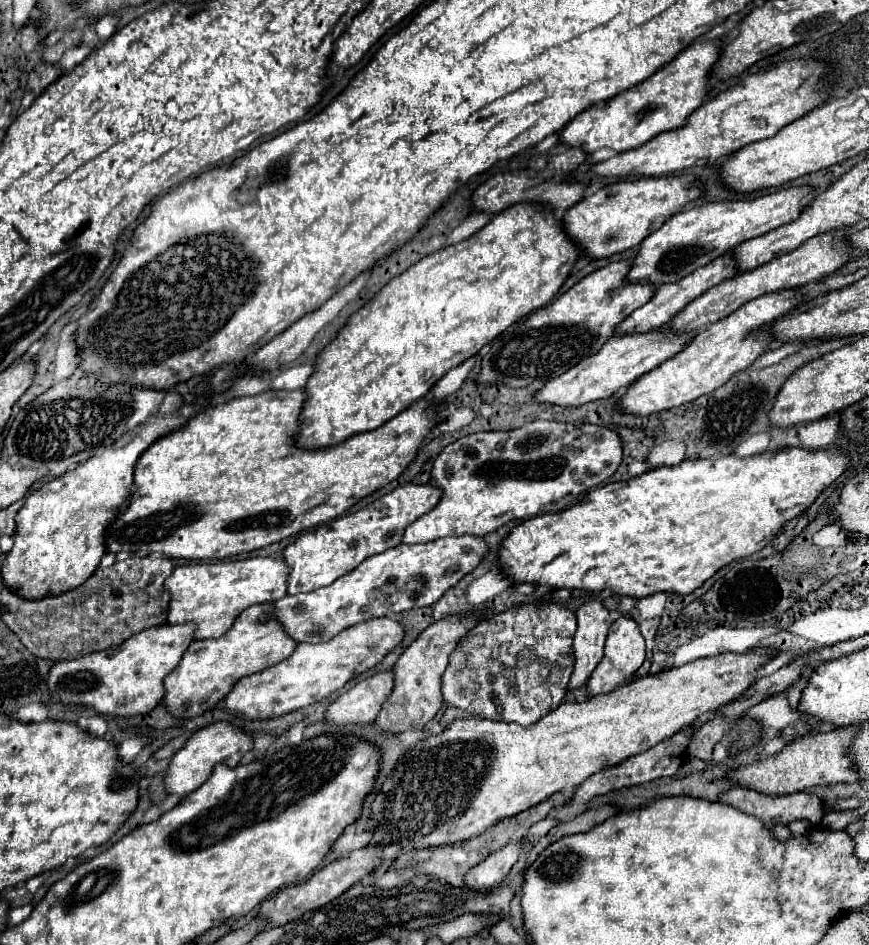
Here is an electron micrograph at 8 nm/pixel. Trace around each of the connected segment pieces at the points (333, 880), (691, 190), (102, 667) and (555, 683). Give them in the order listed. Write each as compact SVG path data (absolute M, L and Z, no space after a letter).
M370 845L370 847L356 849L348 857L342 857L342 859L338 859L338 861L322 867L306 883L280 889L278 895L274 895L274 897L270 897L270 899L266 899L262 903L260 917L266 917L270 927L280 927L280 925L284 925L284 923L288 923L288 921L292 921L296 917L302 917L306 911L316 911L318 907L322 907L326 903L330 903L332 899L340 897L354 883L358 883L362 877L366 877L372 871L376 871L376 867L380 865L380 861L382 861L382 849L378 845Z
M694 175L640 177L602 187L594 195L584 197L564 213L562 221L566 233L584 249L584 255L602 259L640 245L650 233L658 231L664 221L702 195L704 187Z
M166 623L166 625L162 625L162 627L144 629L142 633L134 635L134 637L128 639L128 641L124 641L124 643L122 643L120 647L116 647L116 649L106 649L106 651L100 651L100 653L90 653L90 655L84 655L84 657L78 657L78 659L70 659L70 661L58 661L58 663L54 663L54 667L50 669L50 677L48 677L50 695L52 695L54 699L62 701L62 703L72 703L72 705L80 705L80 703L82 703L82 705L90 705L90 707L94 707L98 713L104 713L104 715L122 715L122 717L130 717L130 715L150 713L150 711L162 701L162 697L164 697L164 677L166 677L168 673L172 673L172 669L178 667L178 663L180 663L184 651L186 651L188 645L194 641L194 639L192 639L194 631L196 631L196 627L192 627L192 625L188 625L188 623L184 623L184 625L168 625L168 623Z
M548 601L542 605L524 603L514 605L502 613L484 619L470 629L450 655L446 673L442 675L442 693L448 705L460 707L476 717L492 721L514 721L518 725L532 725L552 709L556 709L566 693L572 675L572 637L576 633L576 615L568 607Z

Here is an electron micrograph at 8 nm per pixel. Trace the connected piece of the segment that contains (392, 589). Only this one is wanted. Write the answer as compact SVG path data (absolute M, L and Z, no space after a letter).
M474 535L444 537L422 545L402 543L394 549L368 557L354 571L336 579L328 587L298 593L294 597L286 595L274 603L274 615L284 625L286 633L298 643L322 643L360 621L436 603L464 575L472 573L486 553L488 543Z

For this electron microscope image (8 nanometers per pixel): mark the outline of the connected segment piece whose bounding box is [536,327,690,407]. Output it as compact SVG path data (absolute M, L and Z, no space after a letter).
M664 327L656 329L656 331L648 331L648 333L612 335L608 339L608 343L604 343L604 347L596 355L582 359L578 365L574 365L564 375L548 381L546 387L536 395L536 399L542 403L578 407L578 405L584 405L584 403L590 403L596 399L606 399L606 397L614 395L616 391L632 385L644 373L652 371L654 367L658 367L666 359L680 353L686 347L686 343L690 341L690 335L688 335L688 339L664 339L664 335L660 335L660 331L664 331Z

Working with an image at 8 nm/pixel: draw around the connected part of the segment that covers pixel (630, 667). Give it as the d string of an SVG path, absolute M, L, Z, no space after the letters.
M618 617L608 631L608 639L606 639L606 647L604 647L604 659L598 663L596 671L588 679L588 685L586 685L588 695L594 697L594 695L614 691L622 683L630 681L642 663L644 663L644 639L640 635L636 621L630 617Z

